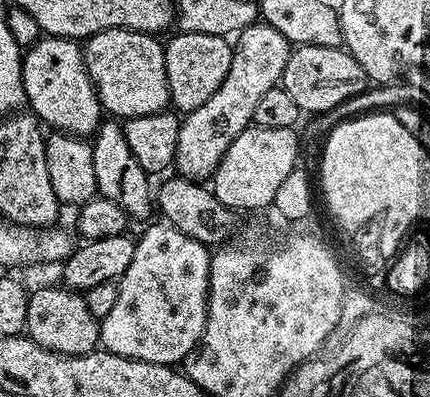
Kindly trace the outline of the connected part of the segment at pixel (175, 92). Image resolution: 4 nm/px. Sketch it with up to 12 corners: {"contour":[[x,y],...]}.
{"contour":[[223,34],[167,39],[166,80],[177,111],[202,108],[230,72]]}

